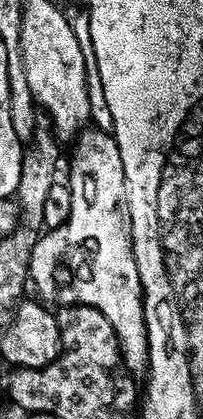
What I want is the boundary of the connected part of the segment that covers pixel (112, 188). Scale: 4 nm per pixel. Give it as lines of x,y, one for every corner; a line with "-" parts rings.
84,128
70,146
71,170
65,177
65,184
71,190
72,197
69,215
56,229
47,229
33,247
29,281
33,289
39,292
38,300
48,306
88,305
101,311
101,315
105,315
105,319
109,319
113,325
123,356
123,366
132,375
143,375
149,369
149,339
145,327
141,275
137,275
137,259
133,255
125,167
121,167
121,151
117,151
114,136
106,128
91,128

